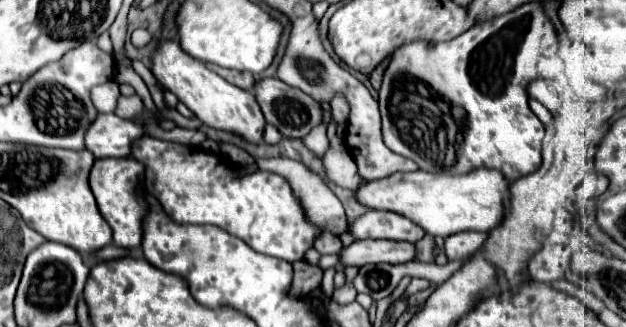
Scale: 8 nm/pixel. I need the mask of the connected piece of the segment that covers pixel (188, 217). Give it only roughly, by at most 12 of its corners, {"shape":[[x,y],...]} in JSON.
{"shape":[[140,138],[132,158],[176,224],[304,260],[322,228],[288,180]]}

